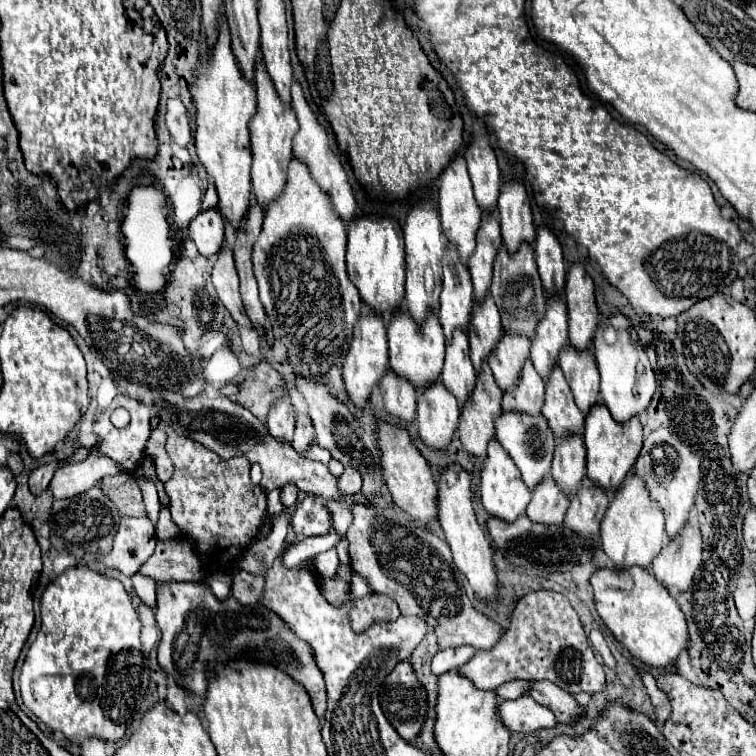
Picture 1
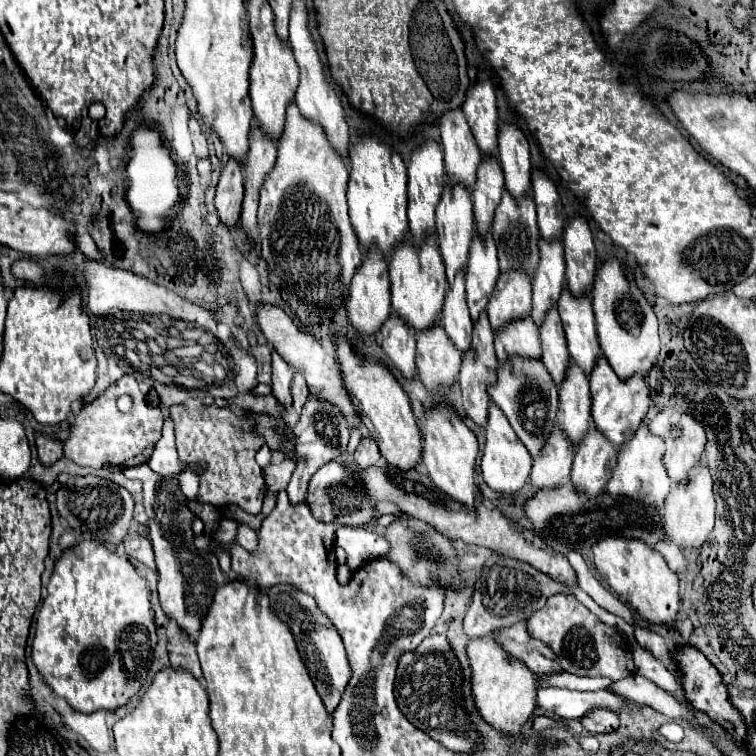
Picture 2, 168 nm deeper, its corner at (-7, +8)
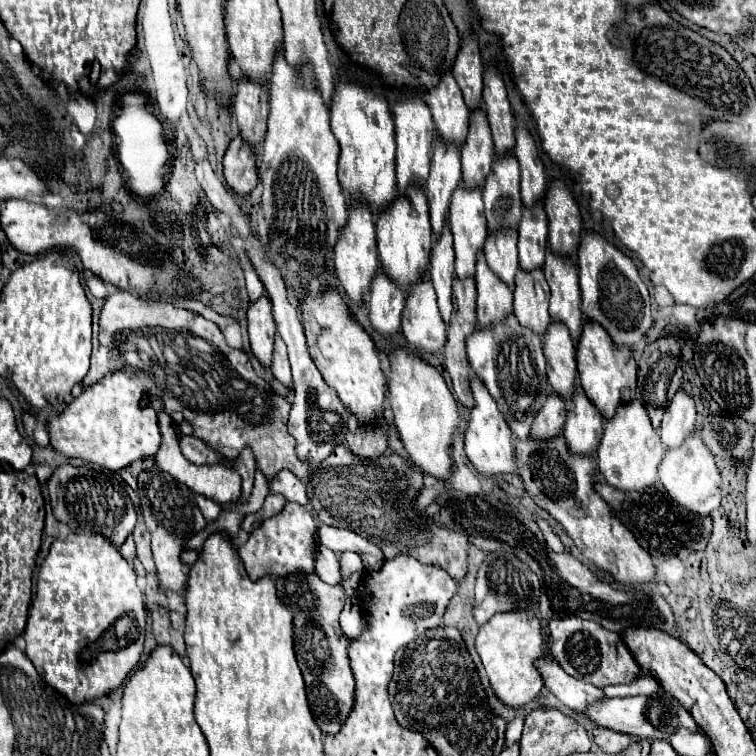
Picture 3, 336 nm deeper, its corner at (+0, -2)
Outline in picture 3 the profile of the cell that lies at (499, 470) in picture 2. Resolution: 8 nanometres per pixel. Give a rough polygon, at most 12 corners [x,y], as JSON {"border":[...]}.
{"border":[[472,374],[464,450],[492,478],[516,474],[512,432]]}

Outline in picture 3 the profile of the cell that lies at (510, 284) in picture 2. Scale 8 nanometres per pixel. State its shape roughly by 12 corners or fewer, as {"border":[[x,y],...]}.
{"border":[[516,232],[488,234],[484,256],[510,290],[520,270]]}

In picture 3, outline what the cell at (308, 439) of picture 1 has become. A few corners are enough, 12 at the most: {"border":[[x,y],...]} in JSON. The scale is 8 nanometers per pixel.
{"border":[[276,334],[272,374],[284,386],[292,386],[288,348]]}

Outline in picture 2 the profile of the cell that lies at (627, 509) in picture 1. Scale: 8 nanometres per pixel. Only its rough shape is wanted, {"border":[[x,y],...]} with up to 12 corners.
{"border":[[643,422],[607,484],[659,510],[671,490],[665,444]]}

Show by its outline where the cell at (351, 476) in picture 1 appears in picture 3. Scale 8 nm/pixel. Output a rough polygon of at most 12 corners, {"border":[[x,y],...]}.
{"border":[[382,426],[358,430],[346,442],[354,456],[372,460],[386,450]]}

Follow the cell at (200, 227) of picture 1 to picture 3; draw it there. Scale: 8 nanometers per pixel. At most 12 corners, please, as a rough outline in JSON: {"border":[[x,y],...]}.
{"border":[[240,136],[224,154],[224,178],[238,196],[258,184],[254,150]]}

